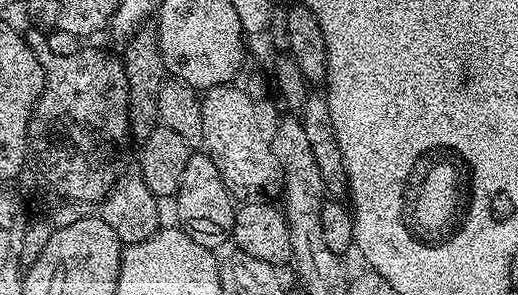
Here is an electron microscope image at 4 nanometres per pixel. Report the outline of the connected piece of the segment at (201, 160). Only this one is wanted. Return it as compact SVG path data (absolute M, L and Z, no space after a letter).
M204 153L190 154L175 196L176 222L182 231L189 234L191 241L210 249L218 249L230 242L233 233L235 202L232 197L230 187L223 181L219 169L215 169L215 161L211 161L211 157Z

